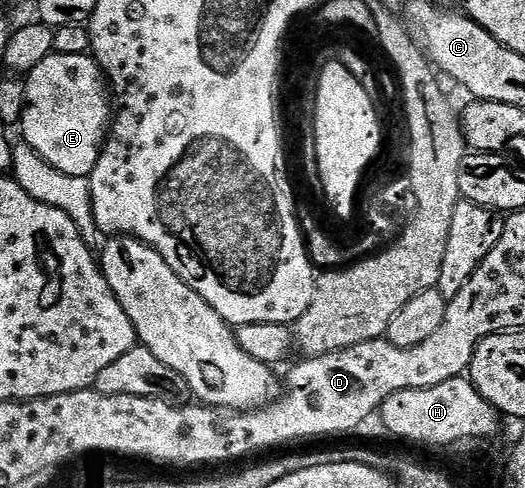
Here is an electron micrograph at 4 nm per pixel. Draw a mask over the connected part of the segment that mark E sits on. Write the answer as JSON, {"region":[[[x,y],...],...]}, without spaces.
{"region":[[[51,53],[36,69],[28,72],[24,79],[26,85],[26,104],[20,120],[21,138],[48,165],[60,169],[60,173],[68,173],[72,177],[85,179],[96,169],[98,154],[102,152],[102,144],[106,141],[108,128],[112,122],[112,99],[108,94],[106,76],[98,67],[98,62],[89,54],[60,55]]]}

